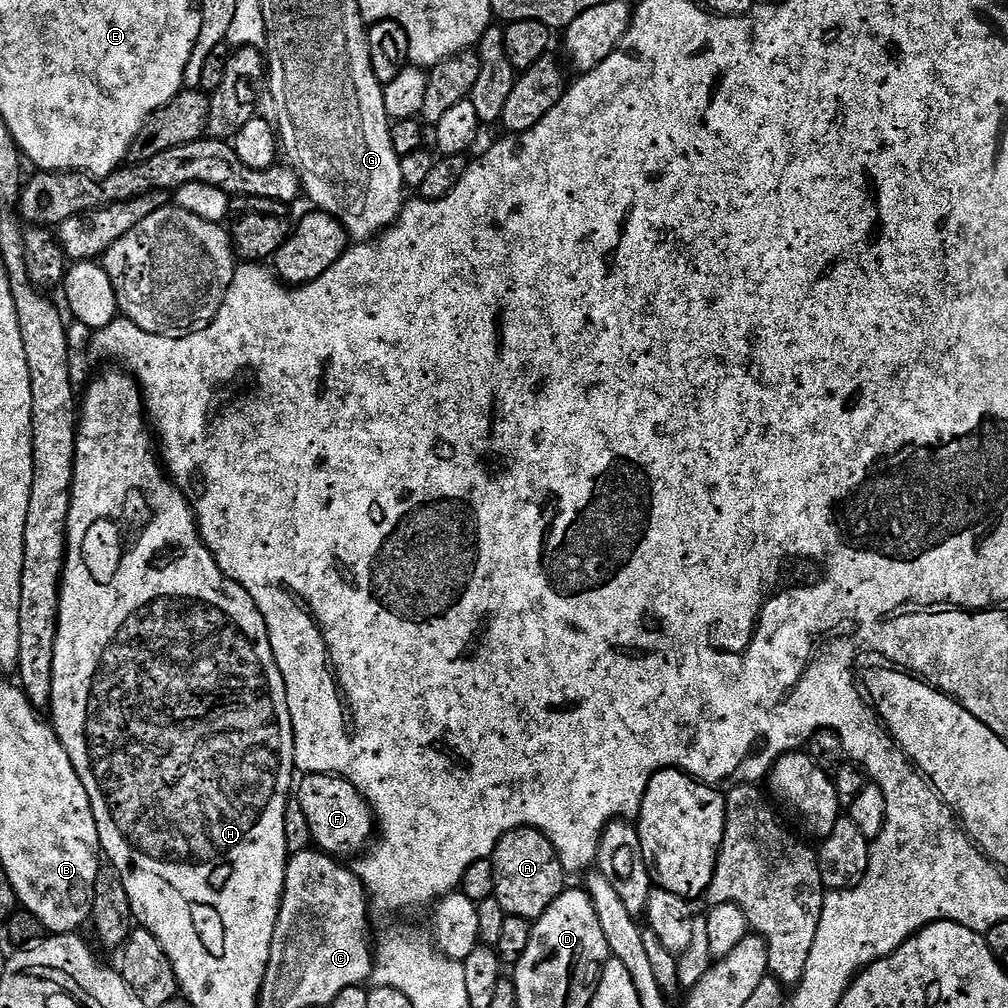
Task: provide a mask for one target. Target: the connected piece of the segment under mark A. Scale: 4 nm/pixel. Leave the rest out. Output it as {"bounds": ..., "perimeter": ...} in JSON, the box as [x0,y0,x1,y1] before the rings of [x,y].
{"bounds":[490,828,566,922],"perimeter":[[[536,828],[510,830],[490,859],[494,866],[494,900],[500,903],[501,913],[535,922],[566,887],[566,873],[554,846]]]}

